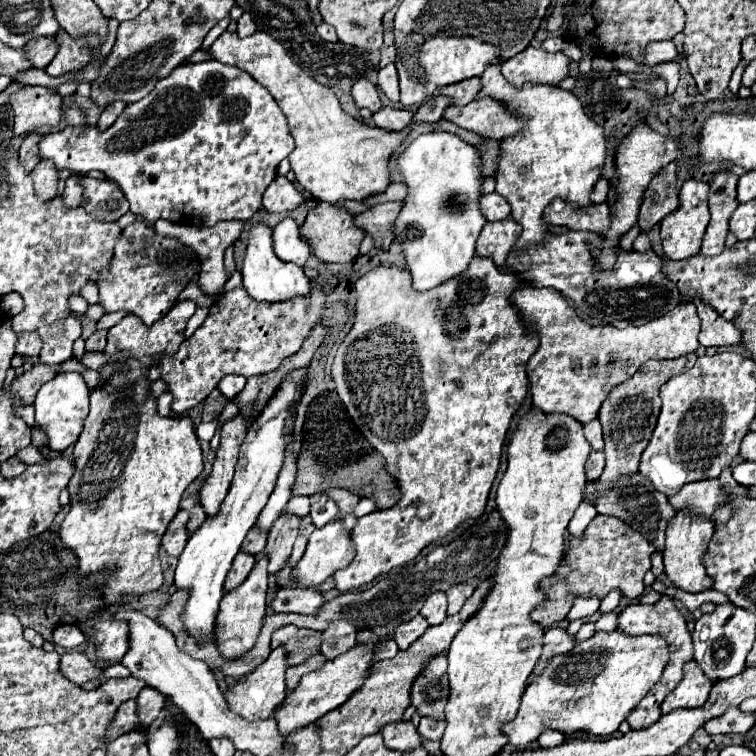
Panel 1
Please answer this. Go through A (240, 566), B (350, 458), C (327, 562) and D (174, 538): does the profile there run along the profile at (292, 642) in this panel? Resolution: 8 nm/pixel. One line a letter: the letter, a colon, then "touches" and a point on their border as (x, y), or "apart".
A: apart
B: apart
C: apart
D: apart

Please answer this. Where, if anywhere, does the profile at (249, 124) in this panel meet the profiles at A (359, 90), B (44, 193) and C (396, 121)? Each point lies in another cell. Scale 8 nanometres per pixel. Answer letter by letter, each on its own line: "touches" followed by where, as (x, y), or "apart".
A: apart
B: touches (51, 164)
C: apart

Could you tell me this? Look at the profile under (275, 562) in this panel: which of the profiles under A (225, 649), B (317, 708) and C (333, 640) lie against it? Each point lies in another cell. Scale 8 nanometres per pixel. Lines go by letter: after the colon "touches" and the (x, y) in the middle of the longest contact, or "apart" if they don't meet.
A: touches (267, 562)
B: apart
C: apart

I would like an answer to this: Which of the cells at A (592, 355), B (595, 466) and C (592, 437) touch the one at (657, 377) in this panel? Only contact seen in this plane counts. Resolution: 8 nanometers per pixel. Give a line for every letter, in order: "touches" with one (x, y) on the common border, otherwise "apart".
A: touches (636, 371)
B: touches (603, 469)
C: touches (601, 433)

